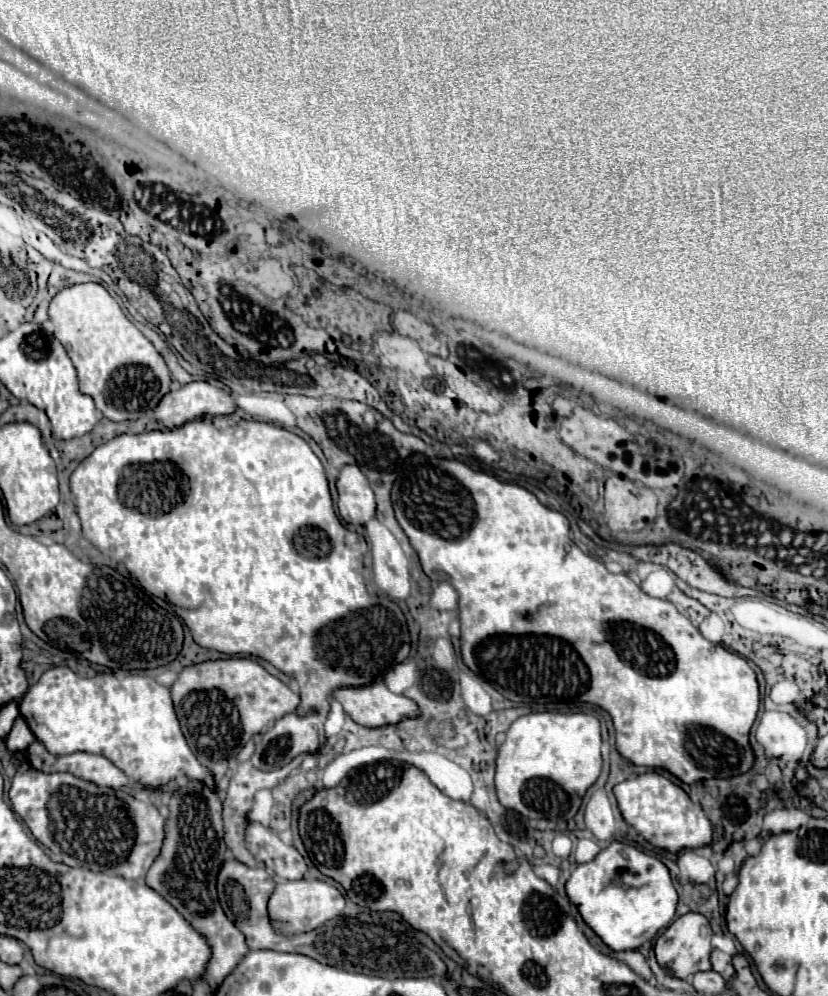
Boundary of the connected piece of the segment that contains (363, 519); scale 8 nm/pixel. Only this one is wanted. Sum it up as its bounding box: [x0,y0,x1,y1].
[338,466,376,526]

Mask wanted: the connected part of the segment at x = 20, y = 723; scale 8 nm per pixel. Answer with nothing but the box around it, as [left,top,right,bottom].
[4,718,34,754]

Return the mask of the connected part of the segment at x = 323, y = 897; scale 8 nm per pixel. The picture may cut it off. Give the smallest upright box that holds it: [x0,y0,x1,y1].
[268,880,344,934]

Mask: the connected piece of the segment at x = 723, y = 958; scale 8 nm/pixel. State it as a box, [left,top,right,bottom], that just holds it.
[712,950,734,980]

